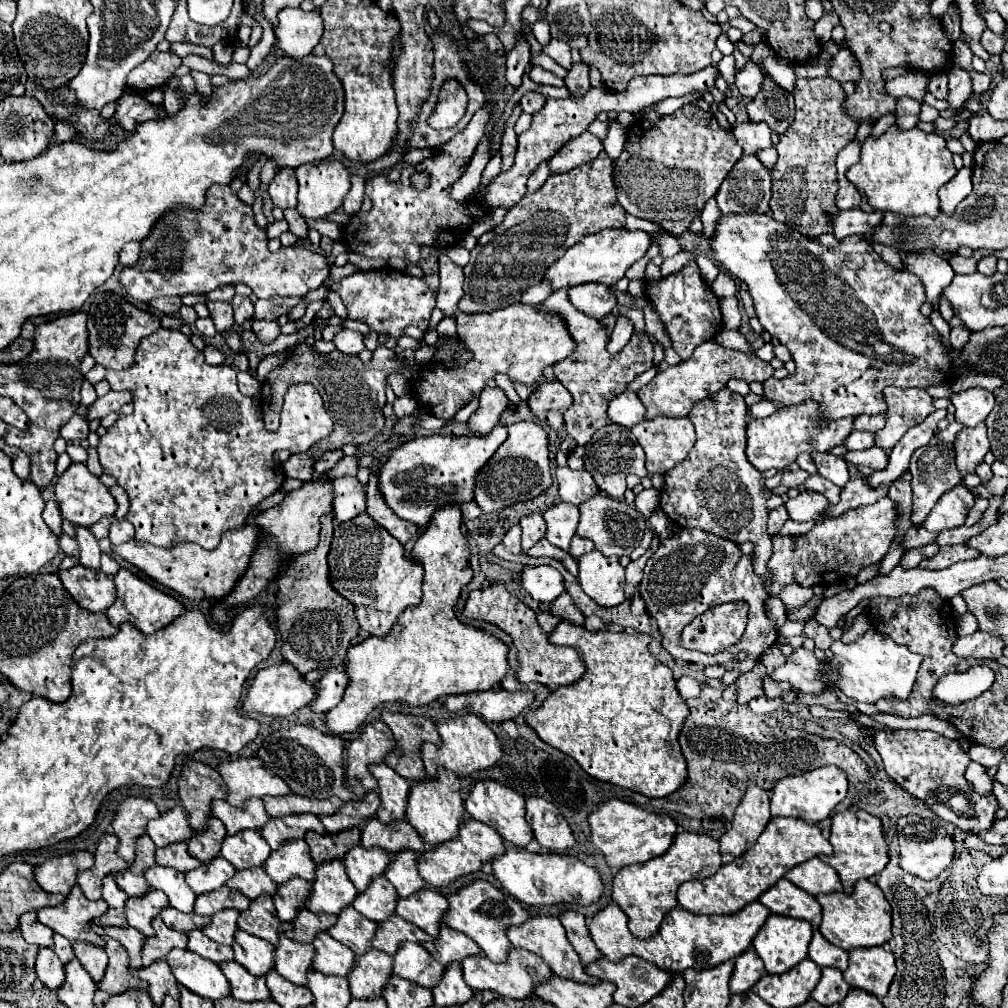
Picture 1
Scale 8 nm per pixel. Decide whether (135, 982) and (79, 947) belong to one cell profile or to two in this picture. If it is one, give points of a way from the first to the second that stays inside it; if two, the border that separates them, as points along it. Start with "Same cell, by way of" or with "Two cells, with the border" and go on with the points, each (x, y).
Two cells, with the border (95, 983), (98, 983), (104, 977), (104, 972), (109, 962), (109, 958), (106, 954), (105, 947)

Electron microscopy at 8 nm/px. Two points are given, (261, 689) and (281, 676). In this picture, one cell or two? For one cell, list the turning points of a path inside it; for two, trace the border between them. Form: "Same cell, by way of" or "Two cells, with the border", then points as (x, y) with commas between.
Same cell, by way of (276, 689)

